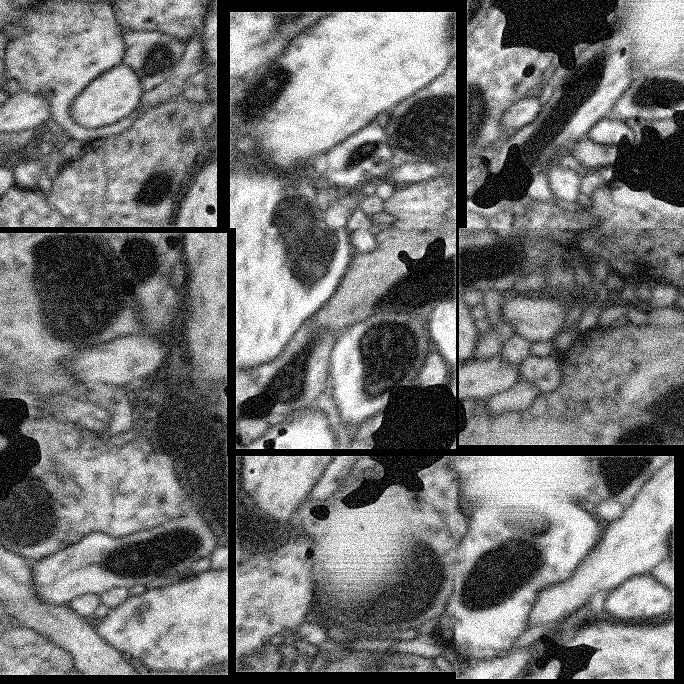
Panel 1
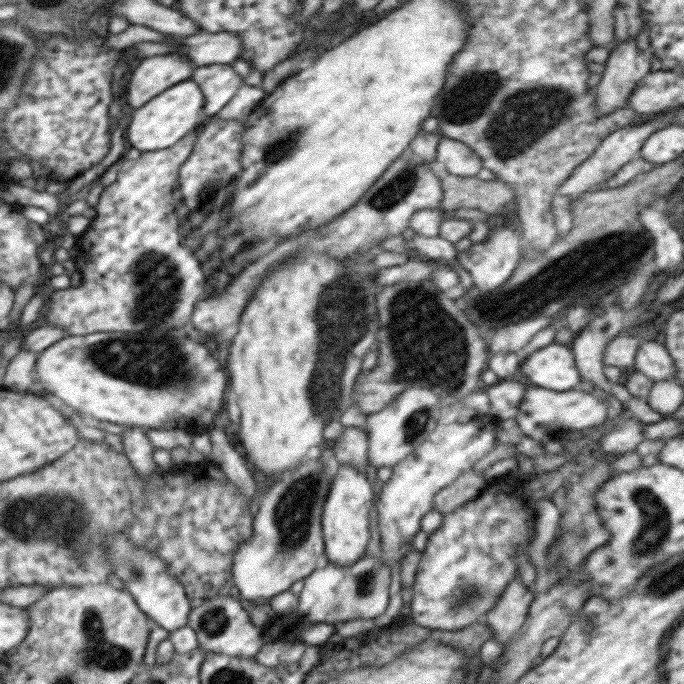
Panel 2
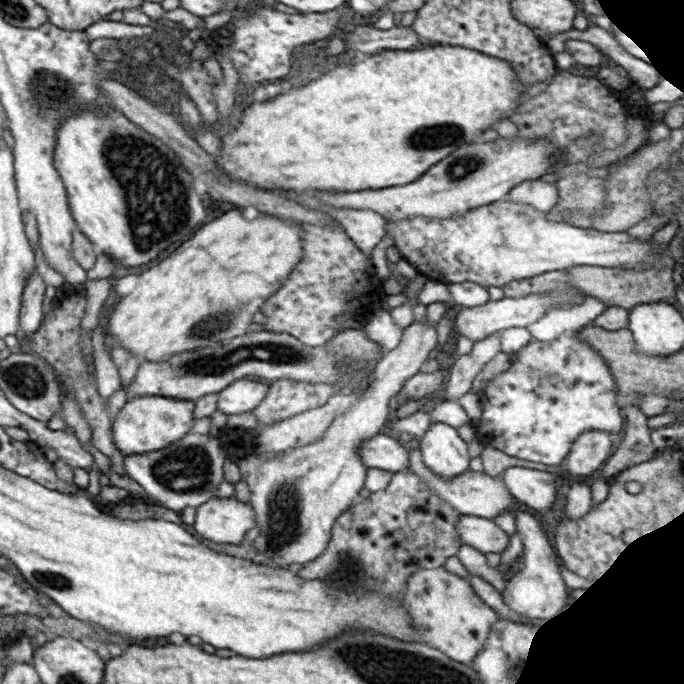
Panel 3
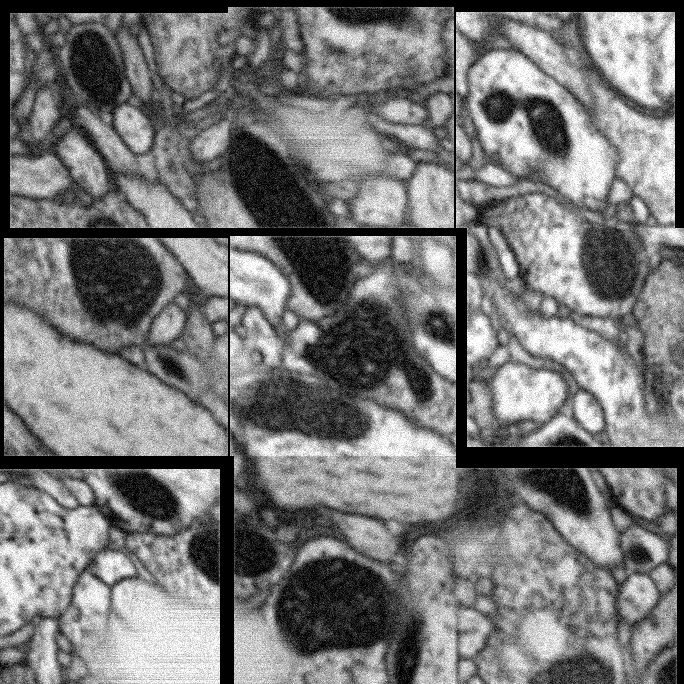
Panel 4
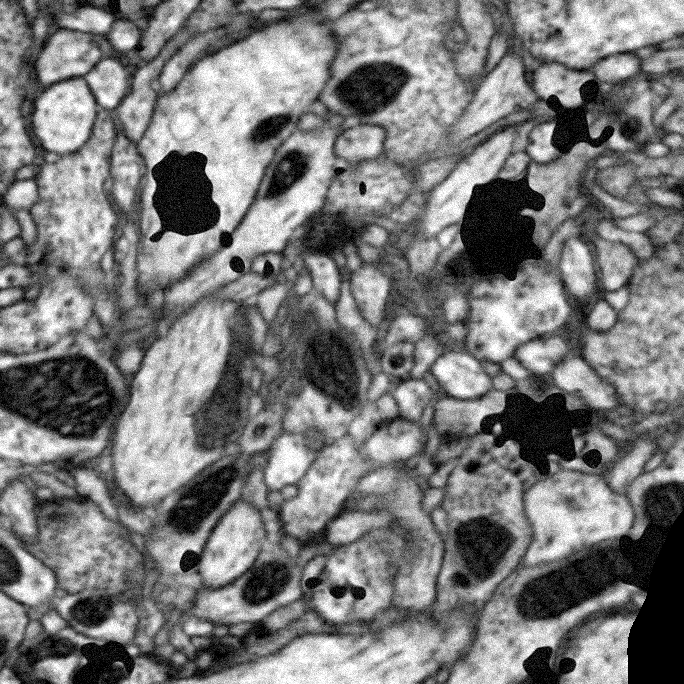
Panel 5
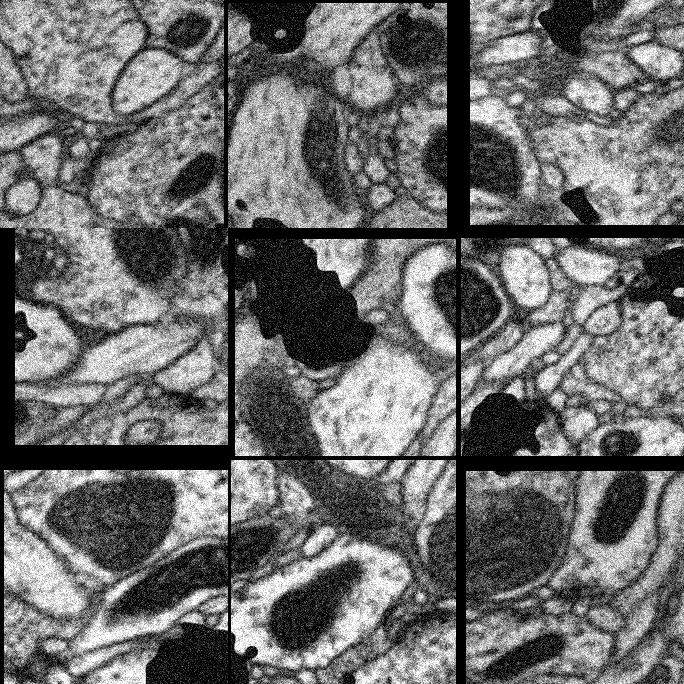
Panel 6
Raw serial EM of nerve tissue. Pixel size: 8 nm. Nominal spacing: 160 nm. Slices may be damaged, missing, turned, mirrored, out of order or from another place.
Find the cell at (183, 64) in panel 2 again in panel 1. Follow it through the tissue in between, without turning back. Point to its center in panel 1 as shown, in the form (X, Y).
(24, 111)

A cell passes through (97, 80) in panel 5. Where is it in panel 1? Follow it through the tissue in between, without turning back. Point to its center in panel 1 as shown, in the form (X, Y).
(155, 57)

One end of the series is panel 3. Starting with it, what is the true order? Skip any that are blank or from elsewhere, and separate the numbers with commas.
3, 5, 2, 4, 1, 6

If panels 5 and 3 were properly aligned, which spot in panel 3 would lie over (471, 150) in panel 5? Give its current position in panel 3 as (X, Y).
(593, 277)

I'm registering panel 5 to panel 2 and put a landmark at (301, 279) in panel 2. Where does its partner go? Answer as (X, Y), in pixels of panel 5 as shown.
(213, 288)

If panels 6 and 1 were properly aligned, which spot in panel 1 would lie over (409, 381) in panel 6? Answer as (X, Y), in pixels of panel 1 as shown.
(334, 425)

